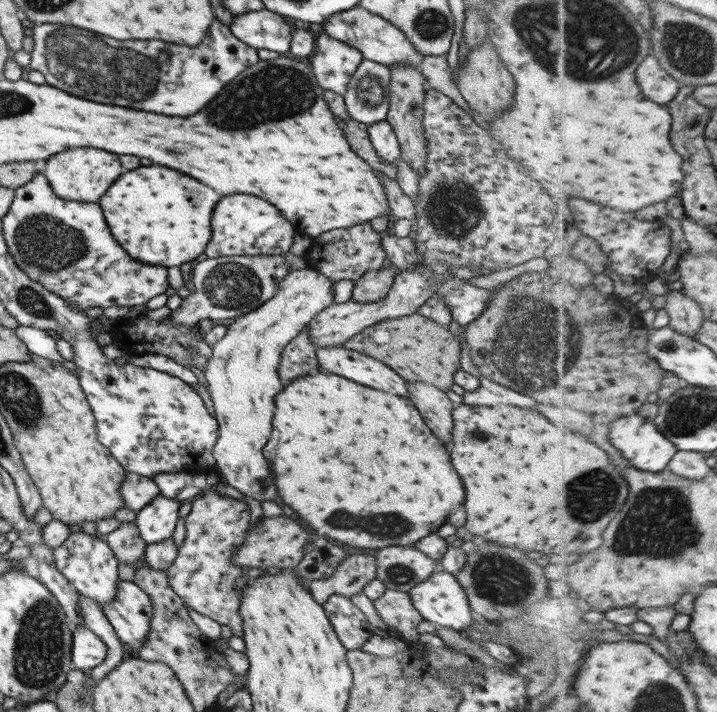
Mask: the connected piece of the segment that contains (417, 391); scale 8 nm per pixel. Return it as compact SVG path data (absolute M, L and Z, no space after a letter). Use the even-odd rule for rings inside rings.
M408 382L408 396L414 402L414 406L420 410L424 422L428 428L444 440L444 444L450 448L450 432L452 432L452 406L455 404L448 400L448 395L442 390L424 384L424 382Z

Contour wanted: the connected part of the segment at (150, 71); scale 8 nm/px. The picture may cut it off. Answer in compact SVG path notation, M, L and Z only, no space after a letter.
M218 20L212 22L212 30L206 32L206 38L194 48L180 46L180 44L166 44L162 40L118 40L118 48L116 48L110 46L104 36L98 36L90 30L49 23L34 24L32 27L34 50L31 53L29 66L31 70L42 72L47 85L84 100L136 108L136 110L146 110L166 116L190 116L198 112L214 96L218 96L222 88L232 82L240 72L244 72L246 68L259 61L257 50L230 34L230 28L226 28Z

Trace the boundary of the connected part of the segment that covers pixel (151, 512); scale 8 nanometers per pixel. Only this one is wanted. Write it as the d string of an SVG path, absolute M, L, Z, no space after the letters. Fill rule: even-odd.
M160 495L156 496L148 506L137 511L135 524L140 538L147 545L172 538L182 503Z

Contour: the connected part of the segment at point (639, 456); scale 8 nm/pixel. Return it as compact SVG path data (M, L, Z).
M638 413L616 419L610 425L610 440L621 451L621 454L631 462L633 467L647 472L670 470L674 456L680 451L673 440L670 440L668 436L656 428L656 424L653 424L648 418L638 415Z

